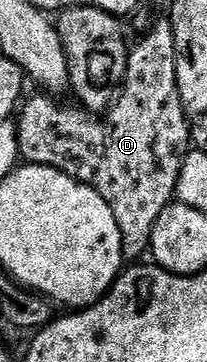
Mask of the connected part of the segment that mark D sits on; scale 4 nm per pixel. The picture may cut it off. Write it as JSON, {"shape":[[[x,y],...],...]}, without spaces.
{"shape":[[[169,19],[156,21],[150,33],[135,48],[133,45],[129,49],[122,87],[101,118],[81,106],[65,108],[54,100],[57,99],[50,94],[35,94],[21,105],[16,116],[19,157],[26,164],[55,168],[82,184],[92,186],[92,190],[112,206],[112,215],[116,217],[116,226],[120,226],[122,235],[123,257],[130,262],[141,261],[145,257],[142,255],[150,252],[150,236],[154,232],[156,218],[160,218],[175,199],[182,161],[191,147],[191,121],[180,102],[176,82],[176,42]]]}

